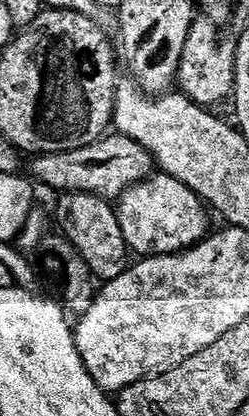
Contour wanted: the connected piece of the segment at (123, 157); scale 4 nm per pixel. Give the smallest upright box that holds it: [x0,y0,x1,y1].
[30,132,157,200]

